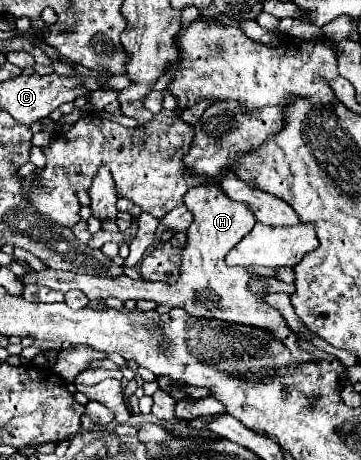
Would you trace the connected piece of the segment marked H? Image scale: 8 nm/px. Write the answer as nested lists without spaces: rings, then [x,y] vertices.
[[[213,179],[205,185],[193,187],[191,191],[187,191],[183,201],[185,201],[185,207],[193,215],[193,223],[185,231],[187,241],[185,241],[183,251],[181,251],[181,277],[173,285],[153,283],[153,281],[135,281],[127,275],[123,279],[77,275],[77,273],[69,273],[69,271],[55,271],[49,267],[43,271],[27,271],[23,277],[19,277],[19,281],[23,285],[43,285],[43,287],[49,287],[49,289],[55,289],[61,293],[67,293],[71,289],[79,289],[87,295],[89,301],[107,299],[107,297],[117,297],[121,301],[151,299],[157,305],[181,307],[191,317],[209,317],[209,319],[221,319],[221,321],[229,321],[229,323],[263,327],[263,329],[269,329],[277,339],[281,339],[291,349],[291,363],[313,361],[311,355],[307,355],[305,351],[299,351],[297,337],[287,327],[287,323],[279,315],[279,311],[275,311],[273,307],[263,303],[261,297],[253,295],[247,289],[247,283],[251,279],[255,279],[257,275],[251,275],[241,267],[229,267],[223,261],[225,255],[231,251],[231,247],[235,247],[235,243],[241,241],[255,225],[255,217],[251,215],[247,203],[235,203],[233,199],[229,199],[221,191],[217,179]]]

